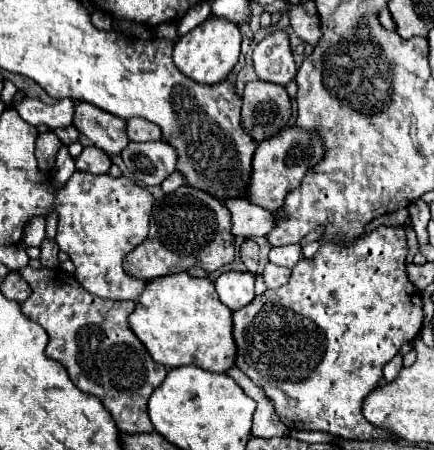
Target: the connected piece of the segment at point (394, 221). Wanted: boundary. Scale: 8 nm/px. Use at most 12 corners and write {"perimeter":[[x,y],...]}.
{"perimeter":[[407,209],[374,219],[365,226],[370,233],[381,225],[403,226],[409,219]]}

